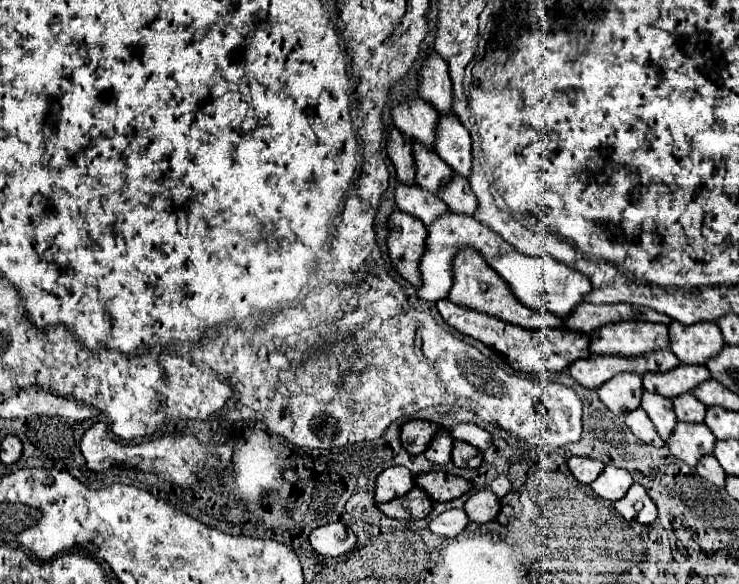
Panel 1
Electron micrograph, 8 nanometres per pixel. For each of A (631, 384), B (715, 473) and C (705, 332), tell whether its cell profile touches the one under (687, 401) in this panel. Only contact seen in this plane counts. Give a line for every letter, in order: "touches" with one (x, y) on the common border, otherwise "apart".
A: apart
B: apart
C: apart

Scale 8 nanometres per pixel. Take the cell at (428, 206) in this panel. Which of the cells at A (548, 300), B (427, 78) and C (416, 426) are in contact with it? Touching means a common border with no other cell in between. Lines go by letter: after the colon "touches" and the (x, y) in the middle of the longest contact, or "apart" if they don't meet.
A: touches (438, 217)
B: apart
C: apart

